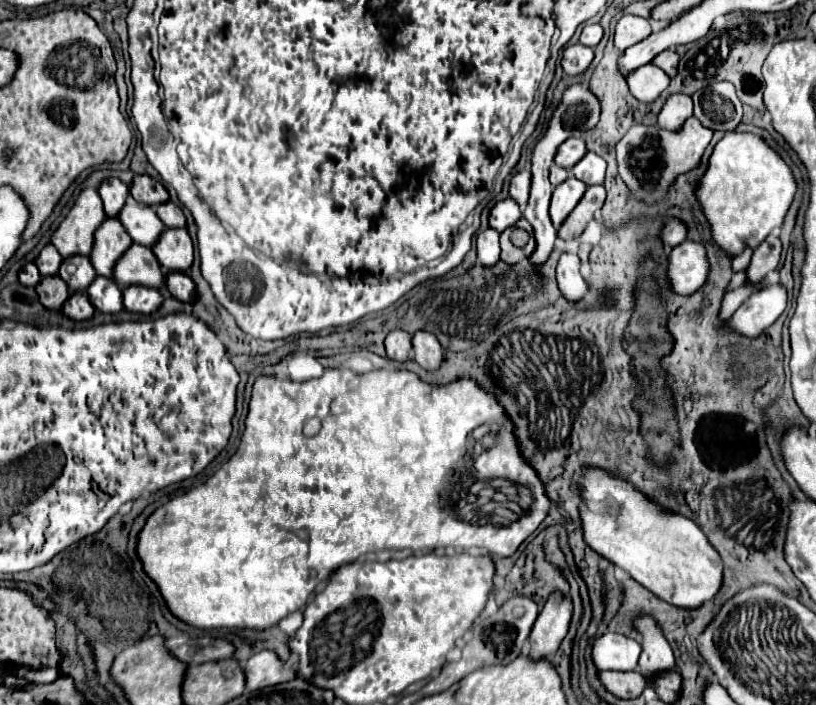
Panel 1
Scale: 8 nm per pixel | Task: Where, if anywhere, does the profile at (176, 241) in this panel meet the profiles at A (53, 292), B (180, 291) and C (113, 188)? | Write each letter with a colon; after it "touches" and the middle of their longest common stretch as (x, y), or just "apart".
A: apart
B: touches (177, 272)
C: apart

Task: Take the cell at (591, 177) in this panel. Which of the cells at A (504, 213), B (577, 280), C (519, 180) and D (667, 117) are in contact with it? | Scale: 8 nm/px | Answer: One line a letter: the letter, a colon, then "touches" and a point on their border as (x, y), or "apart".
A: apart
B: apart
C: apart
D: apart

